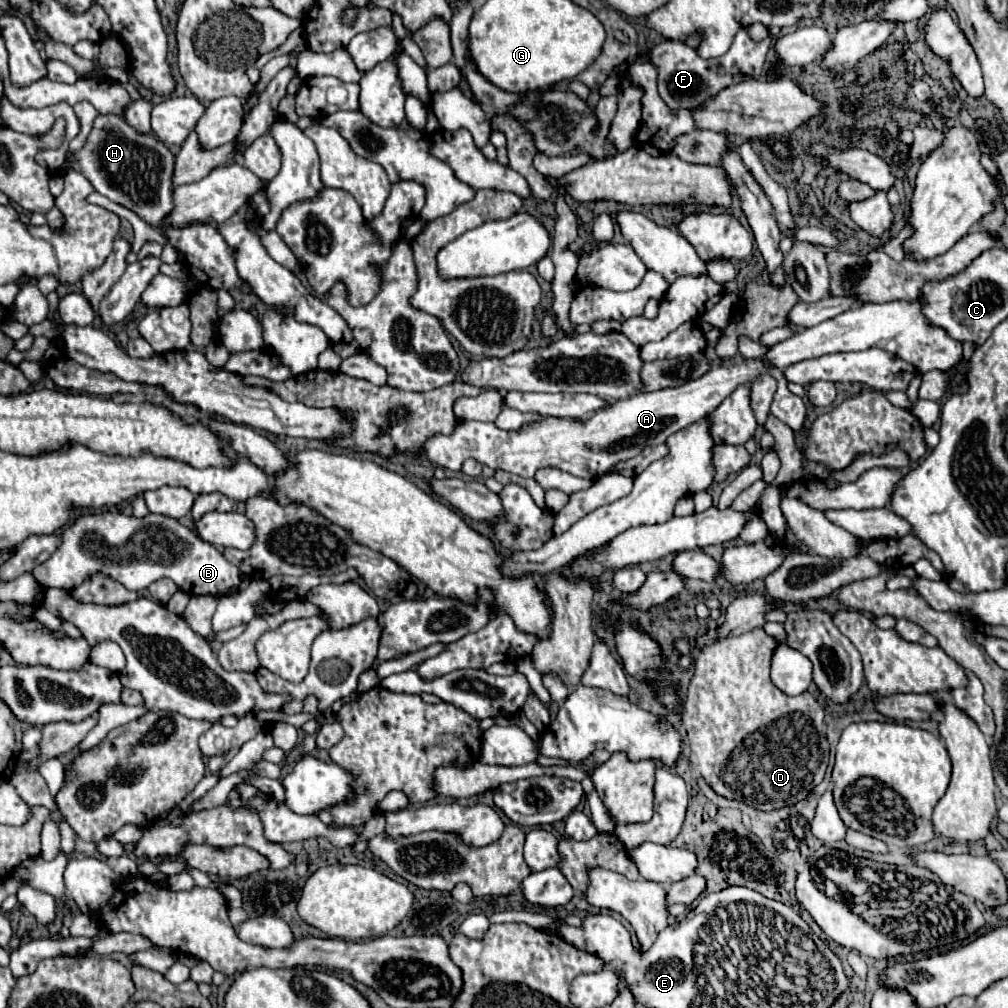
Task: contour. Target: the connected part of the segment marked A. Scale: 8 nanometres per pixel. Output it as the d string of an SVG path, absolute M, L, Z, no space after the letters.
M733 361L725 367L711 367L703 377L681 387L639 393L635 397L615 401L613 405L605 407L605 411L597 411L593 417L583 421L547 417L545 423L537 423L537 433L501 431L495 427L495 423L477 423L471 427L471 421L461 421L453 435L435 435L429 439L429 443L425 443L425 457L451 471L461 471L465 459L473 457L495 471L503 469L519 477L533 477L541 467L557 467L575 477L595 481L609 473L617 461L631 459L647 445L663 443L675 431L707 417L737 385L751 383L763 373L767 373L767 369L761 361Z

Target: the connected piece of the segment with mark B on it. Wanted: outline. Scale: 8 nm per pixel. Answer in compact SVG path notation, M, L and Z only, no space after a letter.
M115 511L89 513L63 531L61 547L33 569L43 589L73 589L95 571L103 571L131 591L147 589L157 579L171 579L187 595L221 597L241 583L241 571L225 559L211 543L203 541L181 521L149 513L143 519L125 517Z

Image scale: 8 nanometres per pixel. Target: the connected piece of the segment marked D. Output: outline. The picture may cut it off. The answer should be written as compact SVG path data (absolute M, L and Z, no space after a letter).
M763 627L703 645L697 651L695 673L683 707L683 723L695 769L717 795L741 801L759 811L775 811L807 799L823 781L829 763L825 711L809 691L791 697L775 687L771 681L771 657L775 649L777 639L767 635Z

